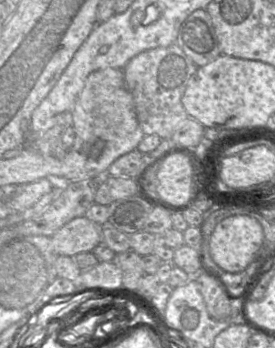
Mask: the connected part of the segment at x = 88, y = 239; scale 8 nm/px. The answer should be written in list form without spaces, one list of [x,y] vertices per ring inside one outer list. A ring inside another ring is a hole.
[[[81,216],[66,223],[50,239],[56,255],[73,257],[82,252],[92,252],[101,243],[101,234],[101,225]]]

